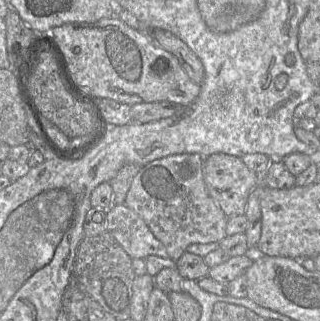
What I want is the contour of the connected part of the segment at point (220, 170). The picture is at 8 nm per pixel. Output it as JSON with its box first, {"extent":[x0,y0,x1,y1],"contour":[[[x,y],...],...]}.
{"extent":[203,153,260,217],"contour":[[[225,153],[204,158],[203,177],[210,197],[227,217],[245,214],[249,195],[260,183],[242,158]]]}

